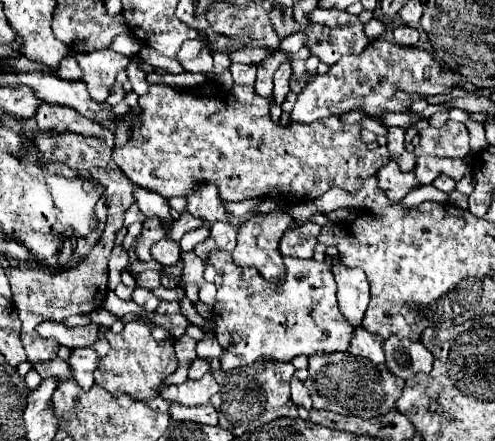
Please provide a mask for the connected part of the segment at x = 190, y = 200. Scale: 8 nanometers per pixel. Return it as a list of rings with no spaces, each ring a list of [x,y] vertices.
[[[199,183],[195,187],[193,193],[189,193],[187,197],[187,213],[207,221],[209,225],[215,223],[215,219],[227,221],[227,211],[221,205],[219,193],[215,191],[215,187],[211,187],[211,183]]]

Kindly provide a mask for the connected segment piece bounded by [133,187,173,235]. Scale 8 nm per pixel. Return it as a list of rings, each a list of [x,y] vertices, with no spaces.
[[[133,187],[133,193],[135,193],[135,199],[137,199],[137,205],[141,207],[143,215],[145,217],[157,217],[161,225],[165,225],[165,235],[169,235],[171,231],[171,213],[169,213],[169,205],[167,201],[161,197],[161,195],[155,195],[151,191],[143,191],[141,187]]]

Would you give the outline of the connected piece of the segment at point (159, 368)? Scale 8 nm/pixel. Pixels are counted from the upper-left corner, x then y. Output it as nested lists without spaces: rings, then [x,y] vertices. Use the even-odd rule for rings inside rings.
[[[127,323],[121,333],[105,331],[103,337],[109,341],[111,349],[105,357],[99,359],[99,367],[95,371],[95,383],[113,395],[131,395],[141,401],[149,401],[157,397],[157,387],[177,371],[177,357],[173,351],[173,343],[169,341],[155,341],[147,325],[141,323]]]

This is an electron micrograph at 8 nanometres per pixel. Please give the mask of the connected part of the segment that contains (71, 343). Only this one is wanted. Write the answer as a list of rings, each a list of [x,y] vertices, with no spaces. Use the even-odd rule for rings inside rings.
[[[47,321],[47,323],[41,323],[37,327],[37,331],[39,331],[41,337],[53,337],[53,339],[59,341],[59,345],[65,345],[69,349],[93,345],[97,341],[97,337],[99,337],[95,323],[89,323],[85,327],[73,327],[73,329],[69,329],[65,323]]]

